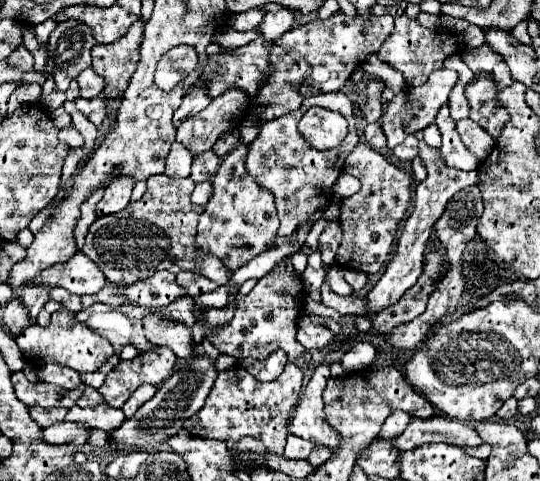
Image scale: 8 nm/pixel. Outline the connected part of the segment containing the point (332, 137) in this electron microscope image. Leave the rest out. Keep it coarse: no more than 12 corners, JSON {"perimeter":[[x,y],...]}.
{"perimeter":[[311,107],[301,135],[317,149],[333,149],[347,135],[335,111]]}

